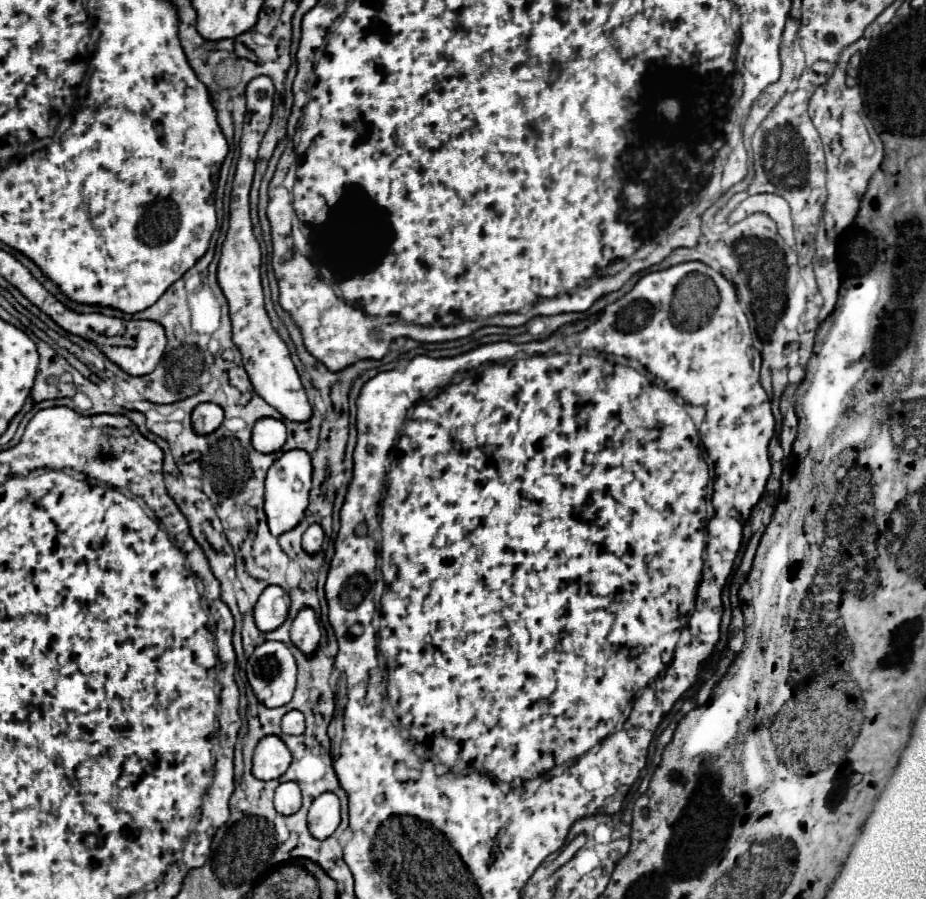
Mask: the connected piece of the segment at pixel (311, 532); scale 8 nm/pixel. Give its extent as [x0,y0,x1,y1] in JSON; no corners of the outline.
[302,524,324,554]

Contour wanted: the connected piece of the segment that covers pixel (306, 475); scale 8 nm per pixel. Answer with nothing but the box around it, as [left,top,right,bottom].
[264,450,312,536]

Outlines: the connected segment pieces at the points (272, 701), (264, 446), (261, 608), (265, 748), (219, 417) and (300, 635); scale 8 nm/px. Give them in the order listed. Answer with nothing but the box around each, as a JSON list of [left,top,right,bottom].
[[248,642,296,706],[252,418,286,454],[254,586,290,632],[252,736,292,780],[192,402,224,434],[290,608,320,654]]

